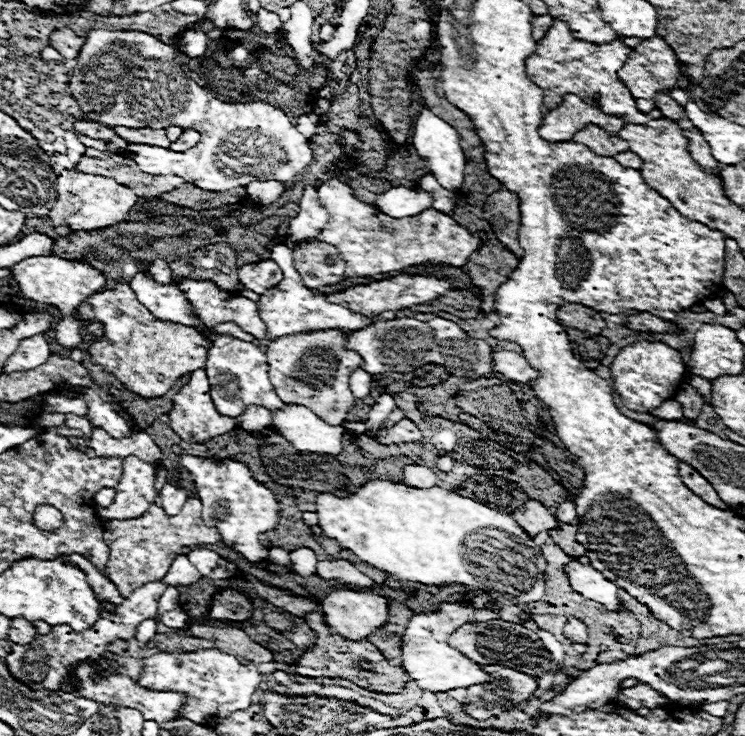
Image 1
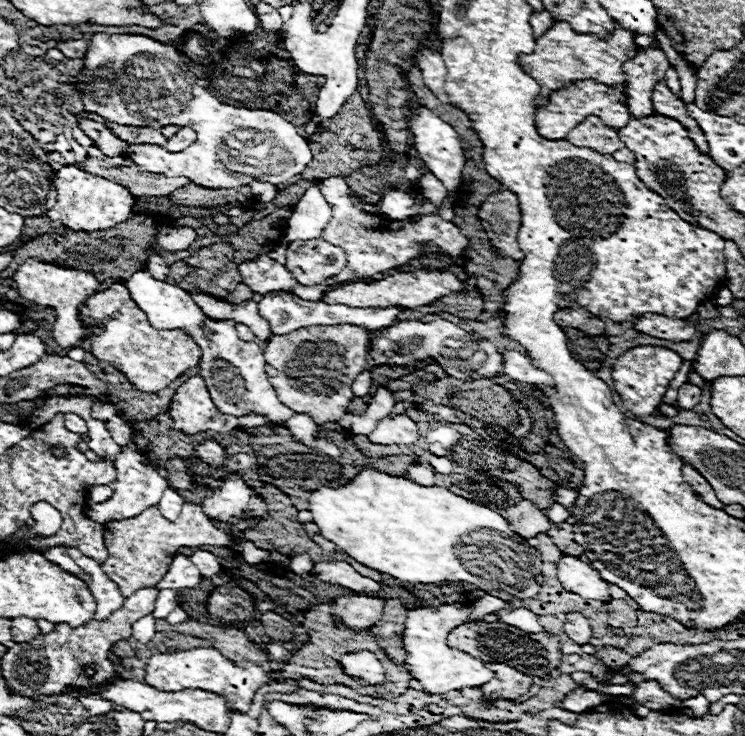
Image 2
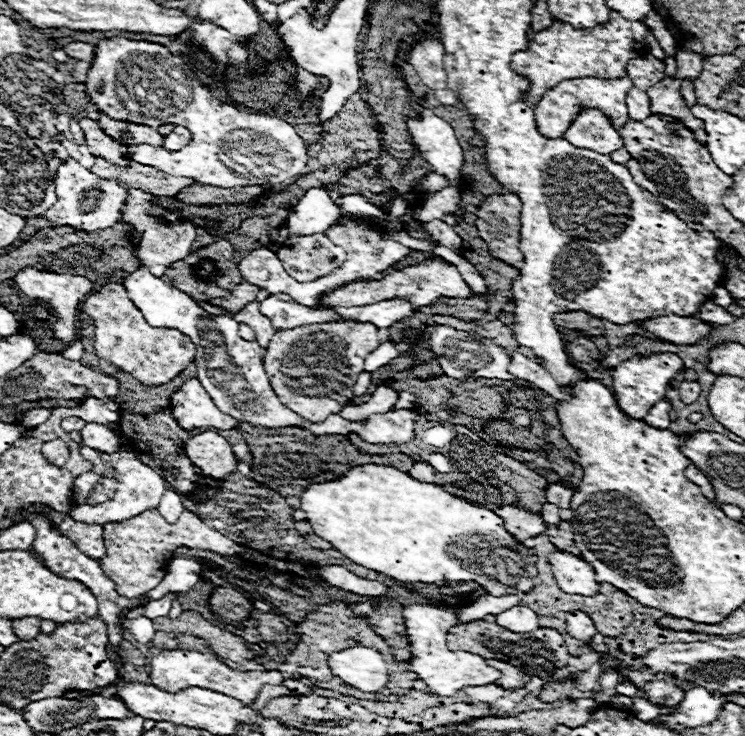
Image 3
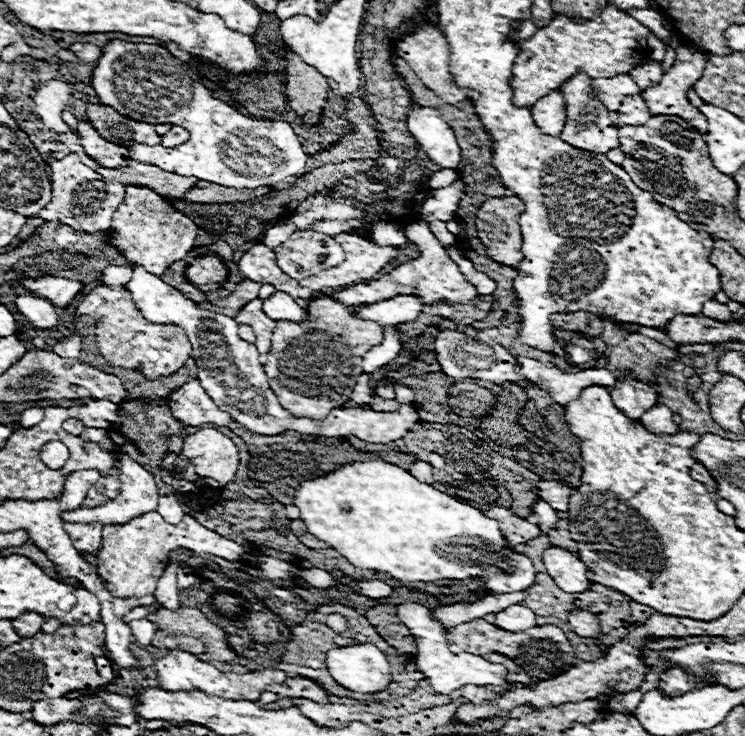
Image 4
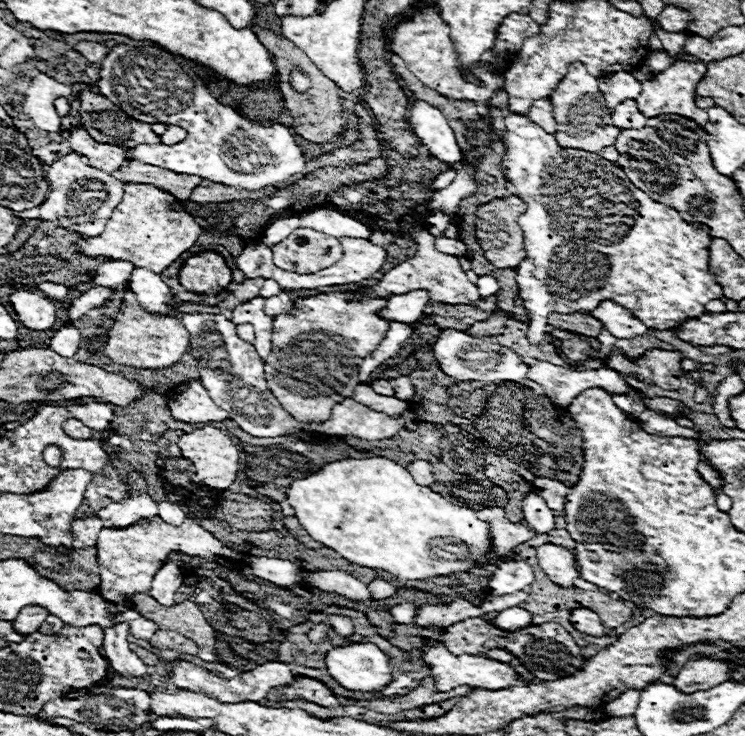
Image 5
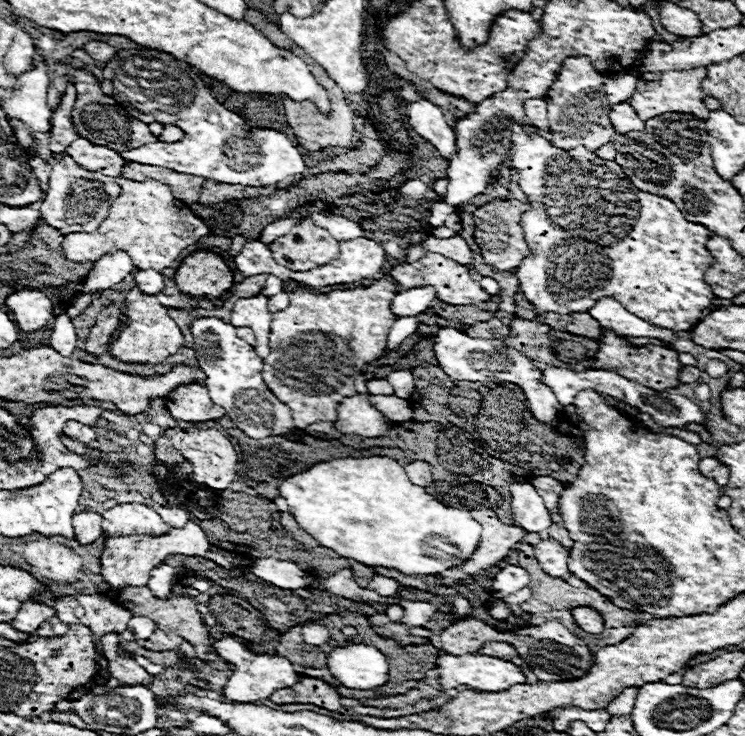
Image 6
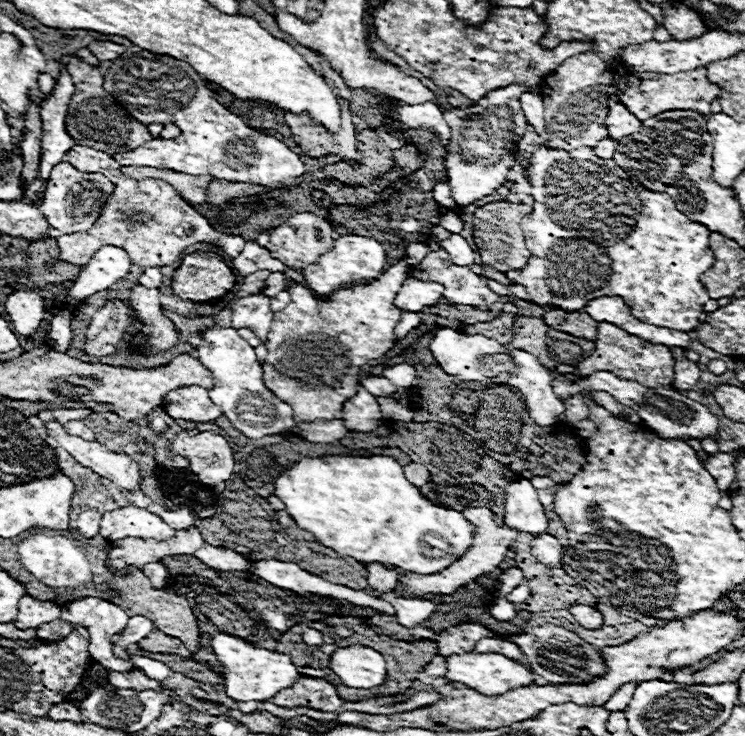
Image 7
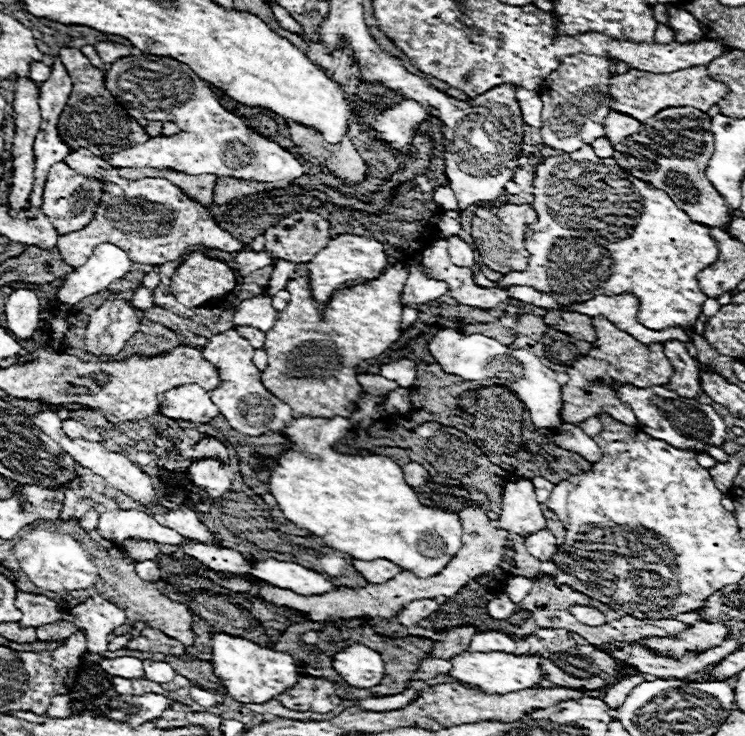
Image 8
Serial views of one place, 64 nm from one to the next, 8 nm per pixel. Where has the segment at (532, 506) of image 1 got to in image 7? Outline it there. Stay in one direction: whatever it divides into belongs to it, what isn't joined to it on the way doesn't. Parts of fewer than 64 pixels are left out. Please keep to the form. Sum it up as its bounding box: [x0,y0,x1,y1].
[398,508,518,596]

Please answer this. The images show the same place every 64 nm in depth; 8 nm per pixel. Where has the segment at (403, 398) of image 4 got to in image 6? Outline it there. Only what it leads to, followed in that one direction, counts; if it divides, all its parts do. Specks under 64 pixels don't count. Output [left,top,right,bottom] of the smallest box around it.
[386,370,414,400]

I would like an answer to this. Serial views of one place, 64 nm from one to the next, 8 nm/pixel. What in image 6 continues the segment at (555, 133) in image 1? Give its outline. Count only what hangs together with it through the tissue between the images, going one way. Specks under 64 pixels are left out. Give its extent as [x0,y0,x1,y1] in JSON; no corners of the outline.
[526,72,638,132]

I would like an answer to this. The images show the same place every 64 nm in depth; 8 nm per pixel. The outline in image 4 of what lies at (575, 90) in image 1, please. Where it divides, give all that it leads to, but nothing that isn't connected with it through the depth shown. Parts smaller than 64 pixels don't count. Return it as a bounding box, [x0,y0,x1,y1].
[512,4,650,108]

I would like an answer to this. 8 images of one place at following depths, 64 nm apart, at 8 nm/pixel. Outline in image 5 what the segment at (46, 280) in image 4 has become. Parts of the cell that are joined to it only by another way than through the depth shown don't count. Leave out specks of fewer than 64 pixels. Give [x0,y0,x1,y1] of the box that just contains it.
[36,282,70,300]

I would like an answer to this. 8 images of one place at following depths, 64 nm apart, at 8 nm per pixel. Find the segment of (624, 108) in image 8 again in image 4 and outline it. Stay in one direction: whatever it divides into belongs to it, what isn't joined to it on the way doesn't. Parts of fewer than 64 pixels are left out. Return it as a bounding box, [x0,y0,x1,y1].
[642,46,706,136]

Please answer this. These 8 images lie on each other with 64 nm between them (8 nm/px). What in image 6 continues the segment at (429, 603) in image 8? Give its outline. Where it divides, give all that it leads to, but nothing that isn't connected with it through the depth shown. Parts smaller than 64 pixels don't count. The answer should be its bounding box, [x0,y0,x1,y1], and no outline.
[312,570,437,626]

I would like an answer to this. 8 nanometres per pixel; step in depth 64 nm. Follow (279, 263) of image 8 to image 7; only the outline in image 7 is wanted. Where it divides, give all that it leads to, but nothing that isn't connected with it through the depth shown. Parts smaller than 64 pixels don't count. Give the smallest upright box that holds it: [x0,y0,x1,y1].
[264,272,286,296]

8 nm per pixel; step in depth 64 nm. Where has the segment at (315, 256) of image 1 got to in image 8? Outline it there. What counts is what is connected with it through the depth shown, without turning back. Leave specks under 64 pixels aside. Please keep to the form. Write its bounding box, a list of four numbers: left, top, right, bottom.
[264,212,330,262]

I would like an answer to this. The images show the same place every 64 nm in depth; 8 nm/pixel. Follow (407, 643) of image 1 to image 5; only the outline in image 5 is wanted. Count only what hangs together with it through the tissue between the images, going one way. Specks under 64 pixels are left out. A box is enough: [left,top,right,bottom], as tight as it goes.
[390,604,518,692]

